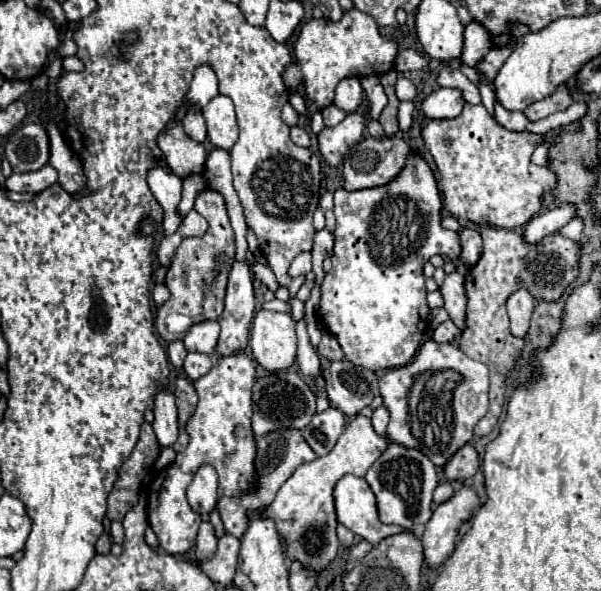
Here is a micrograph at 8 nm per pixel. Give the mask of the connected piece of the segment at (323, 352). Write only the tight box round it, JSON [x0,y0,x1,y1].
[317,334,345,360]

